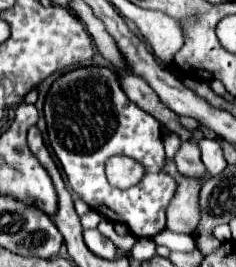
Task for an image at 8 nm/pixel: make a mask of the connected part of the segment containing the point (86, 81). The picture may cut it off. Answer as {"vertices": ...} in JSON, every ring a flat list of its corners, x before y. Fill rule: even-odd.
{"vertices":[[78,67,62,77,58,77,44,101,44,115,48,123,48,141,50,147,54,149,70,187,102,217,106,217,110,223,126,223,128,229,136,237,148,237,152,239,156,233,160,233,166,227,166,207,170,205,172,197,176,195,176,181,164,171,166,165,166,155,162,147,162,133,160,133,160,123,136,107,126,93,122,91,118,77,112,69,108,67],[112,155,126,155,134,157,142,167,144,167,144,177,140,183,128,187,128,189,118,189,110,187,104,175,104,163]]}

